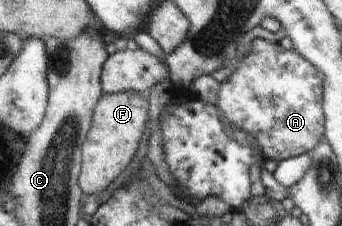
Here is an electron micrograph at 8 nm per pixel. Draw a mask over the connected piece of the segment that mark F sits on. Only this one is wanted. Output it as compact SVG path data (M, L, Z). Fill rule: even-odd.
M136 91L105 92L95 104L92 124L82 145L82 164L77 183L83 193L100 193L131 163L145 122L148 102Z

